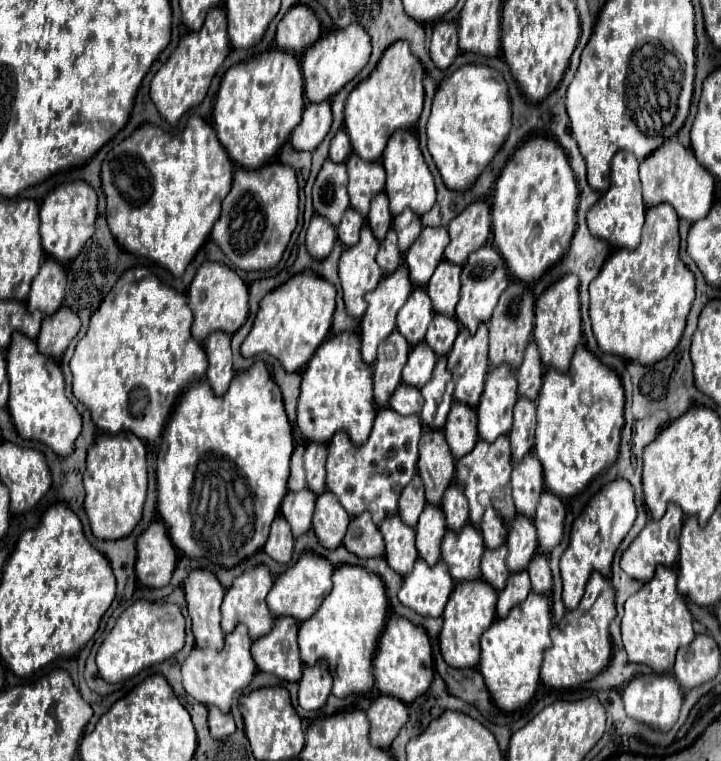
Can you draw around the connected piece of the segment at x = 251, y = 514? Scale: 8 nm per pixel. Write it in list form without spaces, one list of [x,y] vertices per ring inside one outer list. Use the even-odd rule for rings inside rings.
[[[256,362],[250,370],[246,372],[238,372],[234,378],[232,378],[232,384],[228,388],[228,392],[224,396],[214,396],[212,394],[212,388],[208,386],[206,380],[200,380],[196,384],[192,384],[180,398],[180,402],[176,404],[166,428],[164,428],[164,434],[162,434],[162,450],[158,454],[158,468],[156,468],[156,478],[158,478],[158,500],[156,500],[156,508],[160,512],[160,516],[164,518],[166,522],[166,528],[168,528],[168,534],[172,538],[172,544],[182,550],[186,556],[190,558],[208,558],[224,568],[232,568],[236,566],[238,562],[250,558],[252,554],[256,554],[264,542],[268,540],[268,530],[270,530],[270,524],[272,520],[278,516],[280,512],[280,502],[284,498],[284,494],[288,492],[286,488],[286,480],[288,480],[288,470],[290,470],[290,456],[294,452],[294,436],[292,436],[292,426],[286,418],[286,410],[284,410],[284,404],[282,404],[282,396],[280,396],[280,390],[276,386],[276,382],[272,380],[272,376],[268,374],[266,366],[262,362]]]

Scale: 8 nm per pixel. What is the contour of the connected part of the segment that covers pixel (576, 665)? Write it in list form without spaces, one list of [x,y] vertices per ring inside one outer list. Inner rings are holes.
[[[594,572],[586,584],[584,598],[576,610],[564,614],[564,618],[552,628],[552,648],[544,652],[540,678],[550,688],[572,688],[598,676],[610,662],[612,642],[608,626],[616,616],[614,590],[602,574]]]

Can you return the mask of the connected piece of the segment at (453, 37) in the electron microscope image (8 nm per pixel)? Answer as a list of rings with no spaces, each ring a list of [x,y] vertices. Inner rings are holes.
[[[438,22],[430,44],[430,56],[438,70],[446,70],[458,54],[458,26],[452,22]]]

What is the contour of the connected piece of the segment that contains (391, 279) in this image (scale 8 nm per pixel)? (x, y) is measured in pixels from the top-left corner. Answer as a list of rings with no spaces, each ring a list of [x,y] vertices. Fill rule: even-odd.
[[[400,266],[400,270],[384,276],[380,280],[380,286],[376,286],[376,290],[372,294],[368,294],[366,302],[368,302],[368,310],[362,318],[362,330],[360,330],[360,342],[362,342],[362,360],[366,364],[374,364],[376,362],[376,352],[382,340],[386,340],[392,330],[396,328],[396,312],[404,306],[404,302],[408,300],[412,292],[412,282],[408,278],[408,270],[406,266]]]

